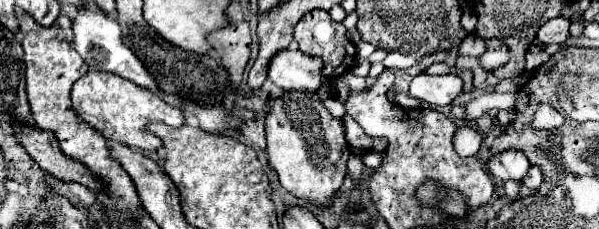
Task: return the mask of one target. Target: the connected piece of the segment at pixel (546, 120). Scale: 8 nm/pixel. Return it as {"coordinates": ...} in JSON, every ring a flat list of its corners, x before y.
{"coordinates":[[541,104,533,122,531,122,531,126,547,128,547,130,549,130,549,126,561,126,561,124,563,124,563,116,549,104]]}

